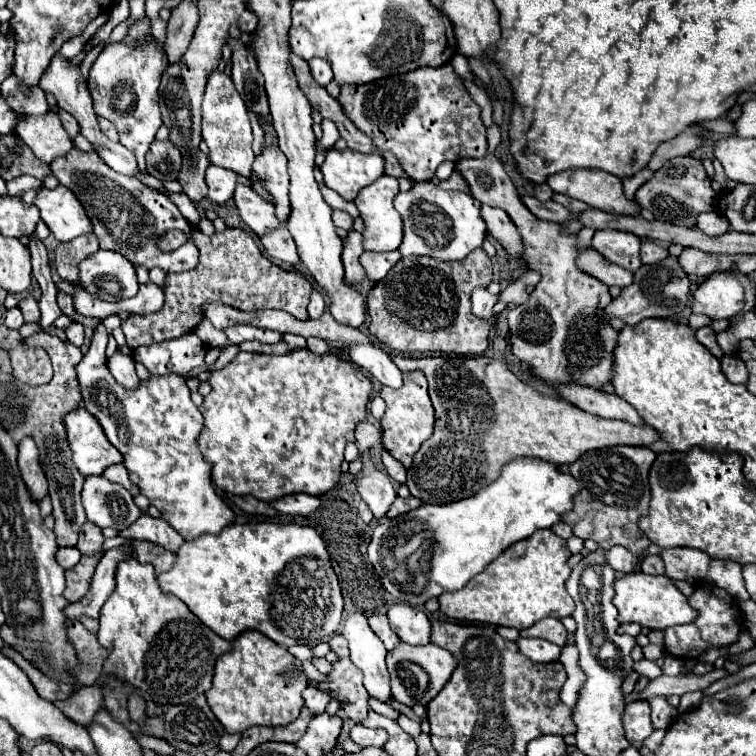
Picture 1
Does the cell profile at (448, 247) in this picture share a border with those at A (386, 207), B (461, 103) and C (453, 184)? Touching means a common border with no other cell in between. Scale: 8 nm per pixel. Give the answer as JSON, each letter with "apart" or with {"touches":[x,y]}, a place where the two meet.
{"A":{"touches":[400,218]},"B":{"touches":[422,181]},"C":{"touches":[452,190]}}

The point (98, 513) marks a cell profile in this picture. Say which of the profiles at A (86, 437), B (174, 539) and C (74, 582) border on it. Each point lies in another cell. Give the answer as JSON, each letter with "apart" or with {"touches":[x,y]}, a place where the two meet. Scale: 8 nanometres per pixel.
{"A":{"touches":[94,475]},"B":{"touches":[132,523]},"C":"apart"}

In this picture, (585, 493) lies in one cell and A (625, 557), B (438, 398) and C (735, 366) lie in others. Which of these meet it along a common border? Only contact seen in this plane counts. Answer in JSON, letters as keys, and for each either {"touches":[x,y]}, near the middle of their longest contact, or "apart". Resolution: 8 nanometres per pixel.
{"A":{"touches":[625,549]},"B":{"touches":[603,448]},"C":"apart"}

